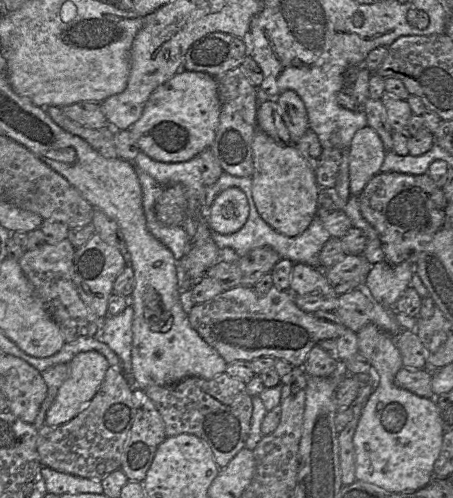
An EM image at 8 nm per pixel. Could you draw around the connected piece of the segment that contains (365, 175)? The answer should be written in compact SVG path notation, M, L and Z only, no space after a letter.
M359 130L349 148L350 193L359 196L369 181L380 173L387 152L375 130Z

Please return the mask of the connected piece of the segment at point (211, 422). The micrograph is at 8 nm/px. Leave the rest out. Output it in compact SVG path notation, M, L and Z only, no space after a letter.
M225 373L209 380L187 377L171 385L150 386L145 392L163 419L166 436L187 433L199 437L210 447L220 469L245 448L252 416L252 397L241 380Z

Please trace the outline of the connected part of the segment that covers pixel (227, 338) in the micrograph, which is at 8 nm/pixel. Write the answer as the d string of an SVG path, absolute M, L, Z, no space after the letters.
M238 285L234 288L223 291L222 293L220 293L219 295L217 295L215 298L213 298L208 302L195 304L187 315L188 315L191 327L210 347L212 347L217 351L217 353L224 359L226 364L236 360L251 362L252 360L259 357L272 357L274 359L287 361L293 367L303 367L310 350L315 345L319 344L321 341L326 339L337 339L347 329L347 327L342 323L342 321L340 320L340 318L335 312L325 312L325 311L316 311L312 313L304 312L296 306L296 304L292 301L287 291L279 290L274 285L265 295L258 295L253 290L253 288L246 287L243 285Z

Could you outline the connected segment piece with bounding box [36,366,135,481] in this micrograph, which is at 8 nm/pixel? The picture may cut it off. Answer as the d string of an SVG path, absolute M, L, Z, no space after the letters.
M110 366L97 393L77 416L63 425L50 427L44 424L38 430L36 447L42 466L47 466L66 474L99 481L115 470L120 469L124 444L135 416L134 389L134 382L131 385L129 384L120 367Z

